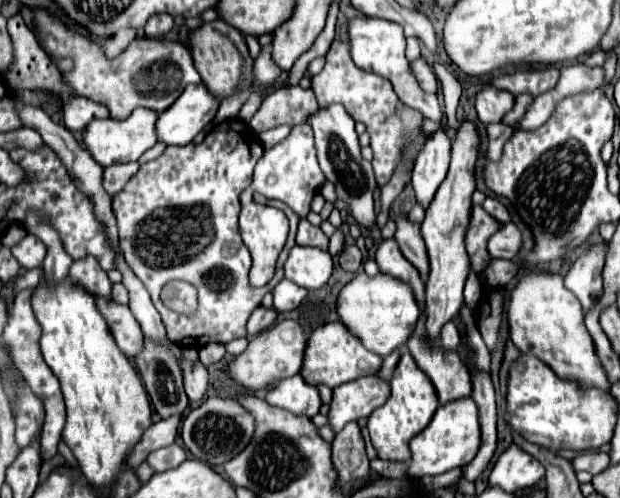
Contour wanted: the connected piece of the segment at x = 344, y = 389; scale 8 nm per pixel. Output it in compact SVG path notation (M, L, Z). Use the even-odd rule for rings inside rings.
M377 375L361 377L333 389L329 409L329 427L339 433L347 423L369 417L389 397L389 383Z

